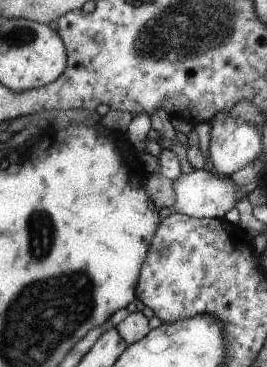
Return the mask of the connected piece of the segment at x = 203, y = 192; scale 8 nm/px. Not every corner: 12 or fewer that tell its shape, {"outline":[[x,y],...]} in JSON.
{"outline":[[205,168],[172,181],[174,212],[223,218],[243,197]]}

